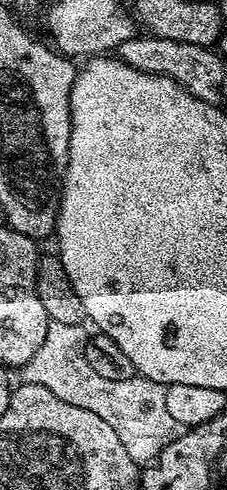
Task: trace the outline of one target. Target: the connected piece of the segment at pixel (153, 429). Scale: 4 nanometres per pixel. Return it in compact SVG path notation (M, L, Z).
M50 322L40 349L21 367L22 380L28 385L49 387L49 391L65 399L65 403L85 407L85 411L93 411L93 415L105 419L105 423L117 431L117 439L125 443L125 451L129 451L136 463L154 461L177 436L177 424L173 415L169 415L169 407L165 407L166 388L138 375L120 381L97 375L97 371L89 367L89 359L85 359L87 337L83 331L83 325Z

